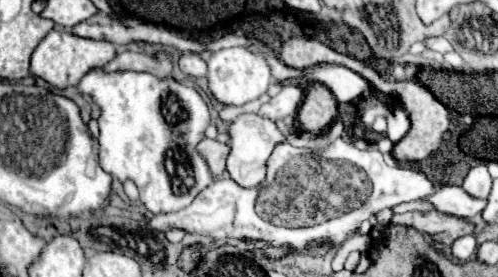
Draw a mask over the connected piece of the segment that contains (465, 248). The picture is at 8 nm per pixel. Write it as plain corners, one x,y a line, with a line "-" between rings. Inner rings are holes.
459,236
453,244
451,244
451,254
457,260
471,260
471,256
477,250
477,242
473,236

